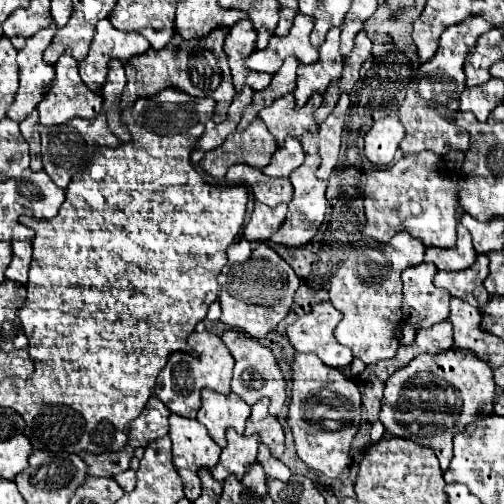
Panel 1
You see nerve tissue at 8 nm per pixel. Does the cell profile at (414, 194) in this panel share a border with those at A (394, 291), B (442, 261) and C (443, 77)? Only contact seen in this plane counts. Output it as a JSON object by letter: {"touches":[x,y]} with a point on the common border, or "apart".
{"A":{"touches":[397,233]},"B":{"touches":[444,247]},"C":{"touches":[430,150]}}

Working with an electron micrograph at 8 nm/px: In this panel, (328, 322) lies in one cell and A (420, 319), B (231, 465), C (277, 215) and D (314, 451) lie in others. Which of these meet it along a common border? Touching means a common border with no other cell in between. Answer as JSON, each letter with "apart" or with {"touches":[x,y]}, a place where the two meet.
{"A":"apart","B":"apart","C":"apart","D":{"touches":[320,359]}}

